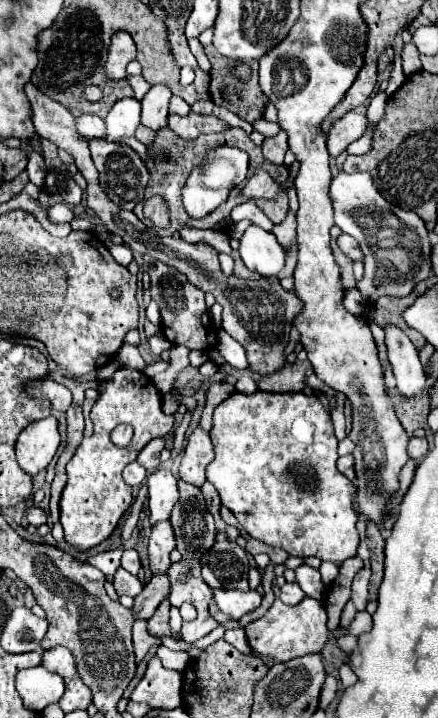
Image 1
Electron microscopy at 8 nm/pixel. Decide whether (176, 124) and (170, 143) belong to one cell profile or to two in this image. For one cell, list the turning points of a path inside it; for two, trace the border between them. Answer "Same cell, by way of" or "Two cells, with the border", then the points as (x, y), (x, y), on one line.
Two cells, with the border (168, 127), (180, 138), (187, 141), (192, 141), (204, 134), (227, 132), (231, 130), (231, 127)

